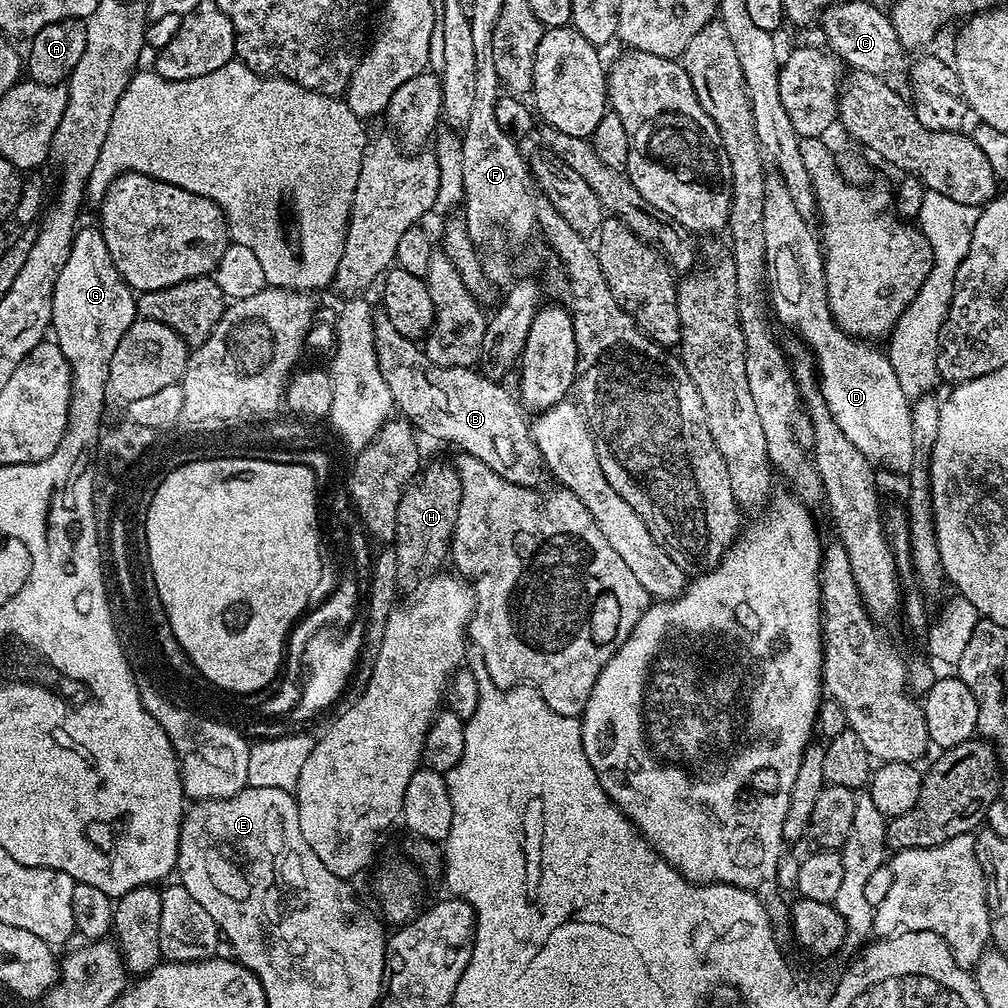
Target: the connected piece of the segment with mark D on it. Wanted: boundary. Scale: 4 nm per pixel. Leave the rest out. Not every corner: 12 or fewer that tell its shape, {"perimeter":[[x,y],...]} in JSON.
{"perimeter":[[779,174],[762,230],[774,316],[812,349],[838,430],[877,469],[913,465],[887,351],[840,329],[824,250]]}

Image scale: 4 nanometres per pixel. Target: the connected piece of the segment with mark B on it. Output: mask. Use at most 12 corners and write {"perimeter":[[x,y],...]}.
{"perimeter":[[374,320],[378,370],[412,426],[514,485],[546,469],[523,403]]}

